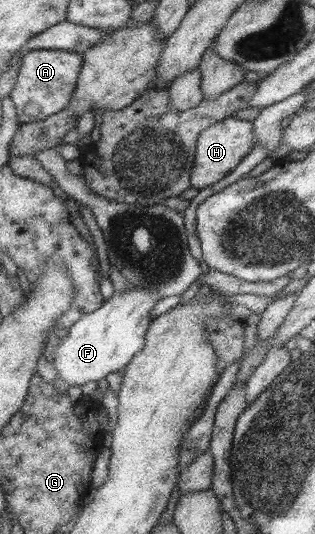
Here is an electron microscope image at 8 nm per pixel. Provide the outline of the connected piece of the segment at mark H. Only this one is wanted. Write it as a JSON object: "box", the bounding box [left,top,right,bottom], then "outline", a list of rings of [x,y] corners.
{"box":[190,117,253,189],"outline":[[[226,117],[198,134],[195,143],[194,165],[190,171],[190,187],[201,189],[226,177],[253,147],[252,124],[248,120]]]}

